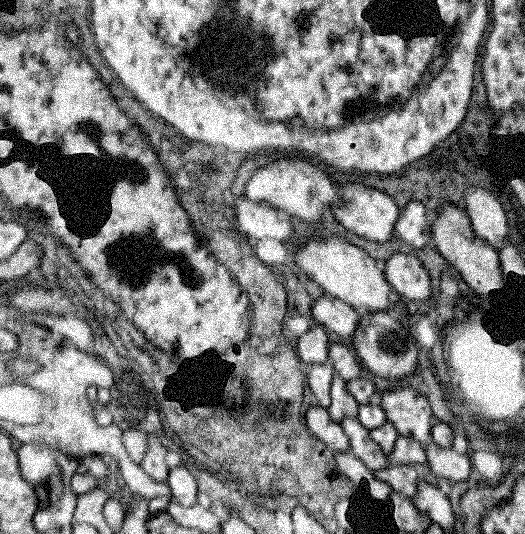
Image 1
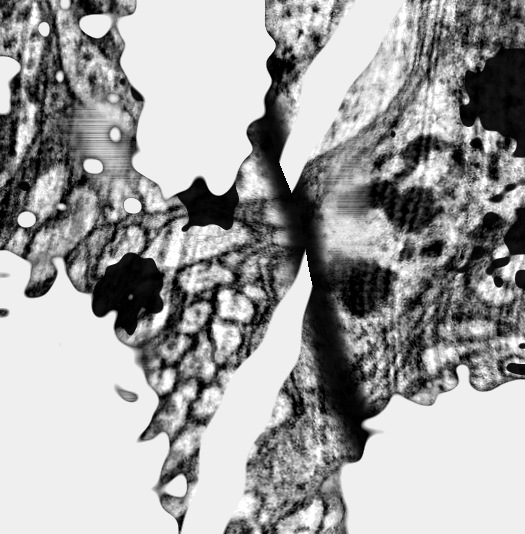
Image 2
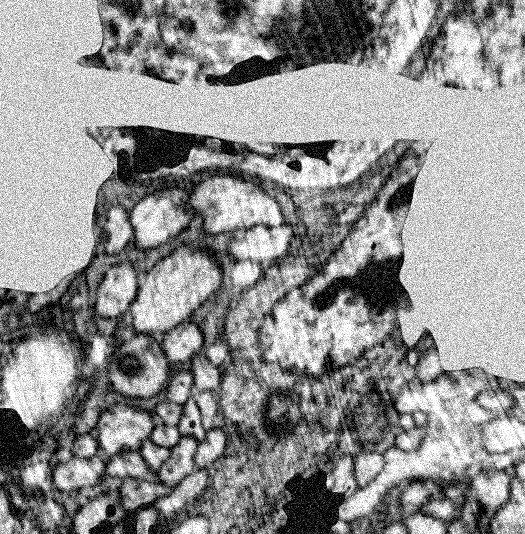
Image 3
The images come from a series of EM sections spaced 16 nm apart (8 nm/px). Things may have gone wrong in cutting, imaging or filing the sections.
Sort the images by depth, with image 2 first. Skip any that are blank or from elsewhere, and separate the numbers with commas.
2, 1, 3

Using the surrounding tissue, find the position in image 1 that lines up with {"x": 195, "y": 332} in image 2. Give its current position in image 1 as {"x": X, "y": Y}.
{"x": 343, "y": 378}

